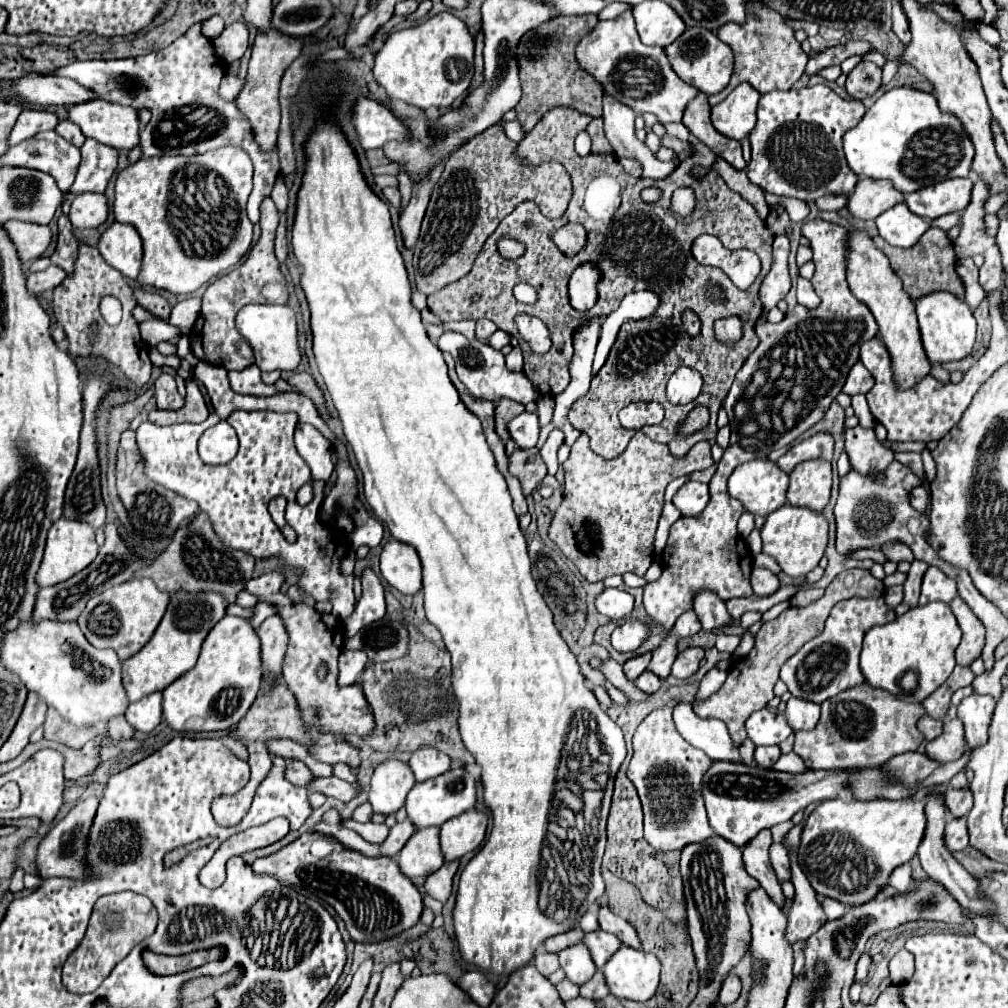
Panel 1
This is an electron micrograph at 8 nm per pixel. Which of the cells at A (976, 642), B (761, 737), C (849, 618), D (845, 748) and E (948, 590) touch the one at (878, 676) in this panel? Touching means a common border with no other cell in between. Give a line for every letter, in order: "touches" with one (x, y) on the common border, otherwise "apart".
A: touches (960, 630)
B: apart
C: touches (861, 645)
D: touches (891, 694)
E: touches (934, 600)

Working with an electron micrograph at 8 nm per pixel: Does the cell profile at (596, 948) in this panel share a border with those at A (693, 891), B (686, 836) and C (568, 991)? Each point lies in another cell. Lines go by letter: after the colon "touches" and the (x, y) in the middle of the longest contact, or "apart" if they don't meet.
A: apart
B: apart
C: apart

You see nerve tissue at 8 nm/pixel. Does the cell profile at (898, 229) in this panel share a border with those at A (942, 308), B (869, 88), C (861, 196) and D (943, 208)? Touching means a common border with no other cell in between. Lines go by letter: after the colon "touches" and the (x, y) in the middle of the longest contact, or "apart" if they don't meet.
A: apart
B: apart
C: touches (888, 209)
D: touches (914, 213)

